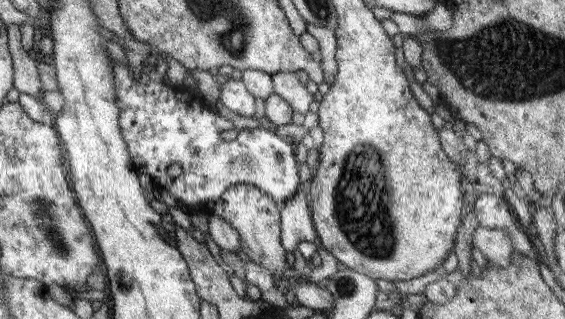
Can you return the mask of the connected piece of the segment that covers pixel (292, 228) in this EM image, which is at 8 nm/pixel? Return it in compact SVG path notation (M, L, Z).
M301 185L296 186L289 199L283 201L280 208L279 240L285 253L296 250L301 241L314 241L315 231L308 204L307 194Z

